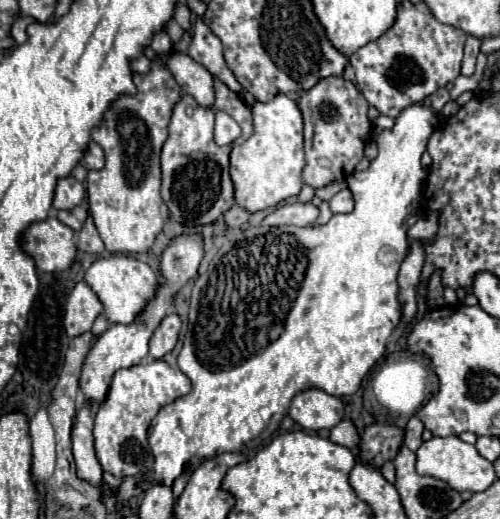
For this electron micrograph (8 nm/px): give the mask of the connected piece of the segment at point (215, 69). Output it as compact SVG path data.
M200 17L196 21L196 25L194 25L194 35L192 35L192 43L190 43L188 55L196 63L200 63L202 67L206 67L214 79L222 81L234 93L238 93L242 89L240 83L234 79L232 71L224 63L220 39L216 35L212 35L212 31L204 25L204 21Z

